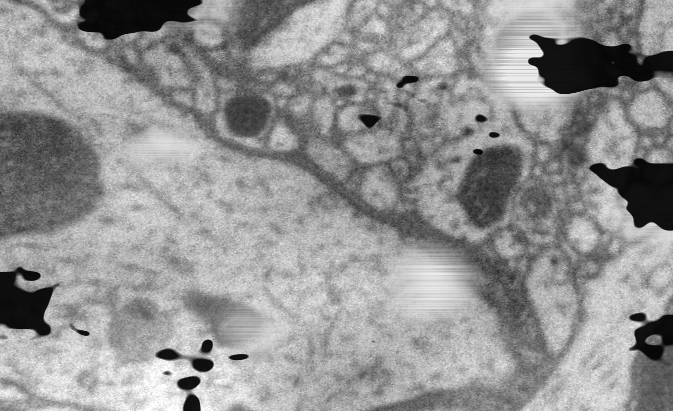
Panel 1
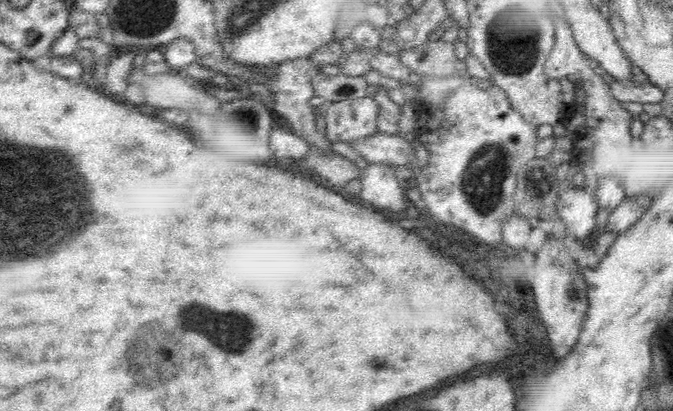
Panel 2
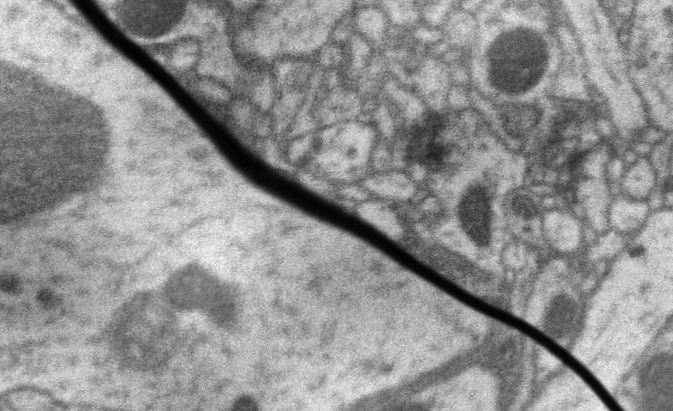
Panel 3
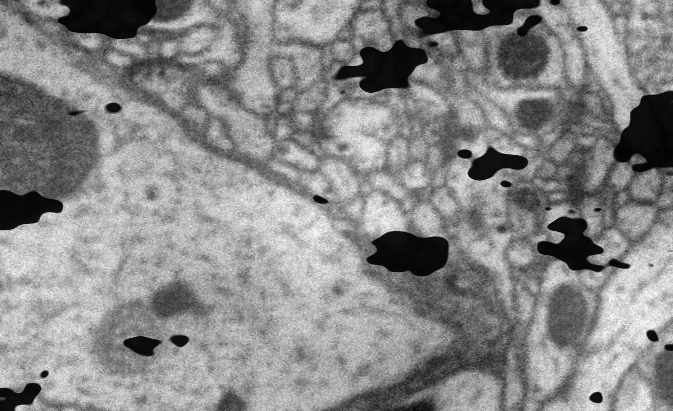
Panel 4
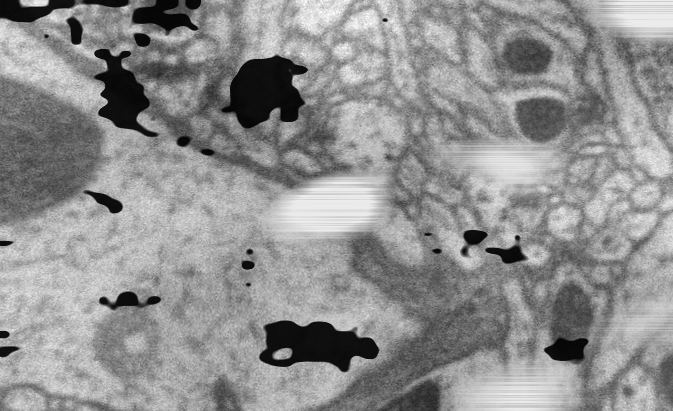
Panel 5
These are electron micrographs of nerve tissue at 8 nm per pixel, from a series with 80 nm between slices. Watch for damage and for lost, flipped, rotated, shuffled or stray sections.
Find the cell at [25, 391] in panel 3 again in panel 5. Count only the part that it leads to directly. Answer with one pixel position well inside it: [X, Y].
[26, 401]

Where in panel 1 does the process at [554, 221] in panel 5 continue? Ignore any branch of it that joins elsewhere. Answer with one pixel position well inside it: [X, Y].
[585, 238]

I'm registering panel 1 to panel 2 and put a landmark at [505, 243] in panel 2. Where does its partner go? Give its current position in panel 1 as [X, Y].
[501, 259]

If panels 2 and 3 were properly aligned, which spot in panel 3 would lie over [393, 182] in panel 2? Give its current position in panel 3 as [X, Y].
[386, 206]

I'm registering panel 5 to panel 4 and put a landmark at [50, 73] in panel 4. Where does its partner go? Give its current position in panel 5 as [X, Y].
[54, 80]

